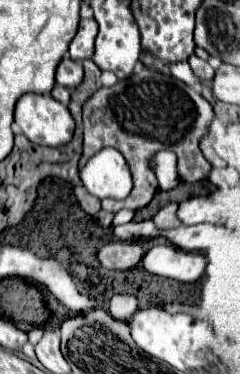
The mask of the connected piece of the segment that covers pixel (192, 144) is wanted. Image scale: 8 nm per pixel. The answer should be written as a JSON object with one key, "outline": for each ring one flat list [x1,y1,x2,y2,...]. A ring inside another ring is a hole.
{"outline":[[139,63,135,75,129,77,129,81,119,81,109,89,101,87,83,105,83,155,79,169,103,147,115,147,123,153,135,185,127,199,105,199,101,201,101,207,113,213,121,209,143,209,151,203,157,191,157,179,149,167,149,159,155,151,169,149,177,153,181,181,195,183,207,177,211,165,199,149,199,139,207,133,211,121,213,107,193,87,187,87,171,75,161,75]]}

